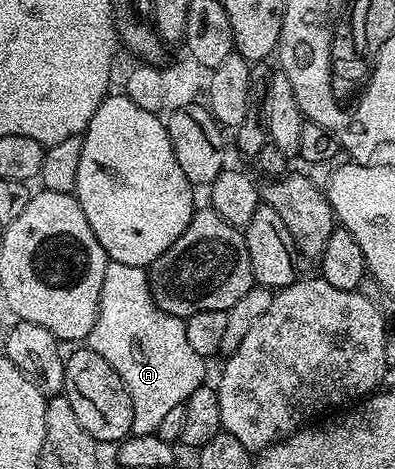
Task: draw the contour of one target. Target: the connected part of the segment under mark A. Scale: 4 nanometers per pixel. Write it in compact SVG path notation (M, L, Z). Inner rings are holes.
M109 261L106 267L106 279L102 279L102 295L100 306L94 327L86 338L87 348L93 349L122 379L126 391L130 395L130 403L134 407L134 421L132 423L131 436L150 435L156 432L158 423L174 407L183 405L199 385L205 384L204 365L205 358L190 347L186 340L185 318L177 317L172 321L174 315L163 313L154 303L152 292L148 286L148 274L139 265L123 265L117 261Z

